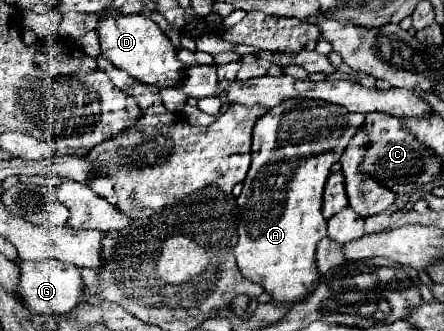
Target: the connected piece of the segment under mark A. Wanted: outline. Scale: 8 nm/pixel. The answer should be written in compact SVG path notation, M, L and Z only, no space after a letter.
M283 100L281 104L269 108L265 112L265 116L259 116L257 118L257 124L253 124L253 144L251 144L251 168L247 172L247 178L243 180L243 192L241 196L237 198L237 206L239 206L239 224L237 224L237 234L239 234L239 242L234 248L234 255L236 258L237 266L245 278L249 278L251 282L257 282L261 284L271 296L273 296L273 302L275 304L281 304L281 302L297 302L301 300L307 292L309 292L309 284L313 284L315 280L321 278L321 274L317 272L317 266L315 266L315 246L321 238L325 238L327 234L327 220L325 216L321 214L321 196L323 196L323 186L325 186L325 180L329 176L329 168L333 162L339 160L341 152L345 150L345 146L349 144L355 128L359 124L365 122L365 116L363 114L353 114L349 112L347 108L343 106L337 106L337 104L331 104L331 102L323 102L323 100Z

